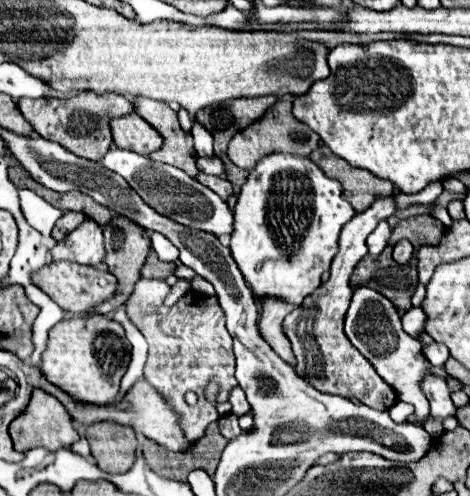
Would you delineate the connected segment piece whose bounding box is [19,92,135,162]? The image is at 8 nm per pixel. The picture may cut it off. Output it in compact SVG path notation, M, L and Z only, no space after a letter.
M79 92L77 96L71 96L67 100L59 100L59 98L39 98L39 100L21 98L19 100L19 110L27 118L27 122L33 126L33 130L39 136L43 136L45 140L53 140L53 142L61 144L63 148L71 150L73 154L77 154L81 158L99 162L105 156L105 152L109 152L109 148L113 144L109 122L113 118L133 114L135 104L131 100L127 100L125 96L117 96L117 94L97 96L93 92Z

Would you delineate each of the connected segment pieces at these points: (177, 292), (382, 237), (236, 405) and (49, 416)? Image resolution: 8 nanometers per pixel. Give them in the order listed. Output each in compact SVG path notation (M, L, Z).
M179 280L179 282L177 282L173 288L171 288L171 294L167 296L165 304L169 304L169 306L171 306L171 304L175 304L175 302L177 302L177 300L179 300L183 294L187 294L189 290L191 290L191 284L189 284L187 280Z
M387 220L379 222L377 228L369 234L367 238L367 248L369 248L369 254L381 254L389 242L389 236L391 236L391 226Z
M235 386L235 388L229 392L229 404L231 404L233 414L237 414L237 416L243 416L243 414L249 412L249 404L247 404L247 400L245 400L245 392L243 392L239 386Z
M33 390L29 406L25 408L25 412L21 416L17 416L11 422L9 434L11 434L13 446L17 452L27 452L37 446L43 446L47 450L59 450L59 448L69 448L71 444L75 444L79 440L79 434L73 428L73 420L69 416L69 412L65 410L65 406L55 396L51 396L43 390Z

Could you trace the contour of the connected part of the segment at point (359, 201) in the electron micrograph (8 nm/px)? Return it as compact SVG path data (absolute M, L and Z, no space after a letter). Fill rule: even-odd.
M321 144L311 156L309 156L329 178L341 182L343 196L349 200L355 208L355 212L365 212L375 200L389 198L395 188L389 184L389 180L381 180L373 176L371 172L365 172L361 168L351 168L341 160L339 156L333 156L325 144Z

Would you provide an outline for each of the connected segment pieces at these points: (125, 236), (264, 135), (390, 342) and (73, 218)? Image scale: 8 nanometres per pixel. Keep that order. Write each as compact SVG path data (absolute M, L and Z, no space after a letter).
M125 216L113 218L109 224L103 226L103 232L105 232L105 248L107 248L105 264L109 266L109 272L119 278L119 290L117 290L115 298L107 306L101 304L99 308L93 310L97 314L107 314L115 306L119 308L121 304L127 302L127 298L131 296L137 280L141 278L141 268L143 268L143 264L145 264L145 260L147 260L147 256L151 252L151 238L145 232L145 228L141 228L139 224L133 224L133 220L125 220Z
M279 100L273 108L269 108L265 112L265 116L261 120L247 126L243 132L237 132L237 136L233 136L233 140L229 142L229 150L227 150L227 156L231 158L231 162L243 170L253 170L257 160L261 160L273 152L289 152L289 154L297 154L297 156L309 156L319 146L321 138L309 126L301 124L291 114L291 108L293 108L291 102Z
M357 286L353 292L353 298L351 298L347 316L345 316L345 334L351 340L351 344L375 366L377 374L397 392L399 400L415 406L417 424L421 424L421 420L427 420L429 402L427 402L425 394L419 390L419 382L427 372L435 372L444 379L447 378L447 372L443 366L431 366L425 362L421 344L403 332L401 318L397 314L395 306L385 296L375 292L373 288Z
M63 212L63 216L57 220L53 228L53 238L63 240L71 230L75 230L81 222L85 222L85 218L87 216L83 212Z

